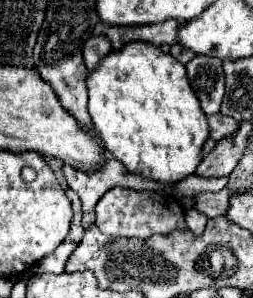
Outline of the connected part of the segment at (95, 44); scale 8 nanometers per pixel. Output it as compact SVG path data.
M90 36L84 44L84 64L86 64L86 68L94 70L96 62L110 50L112 50L110 42L104 36Z

